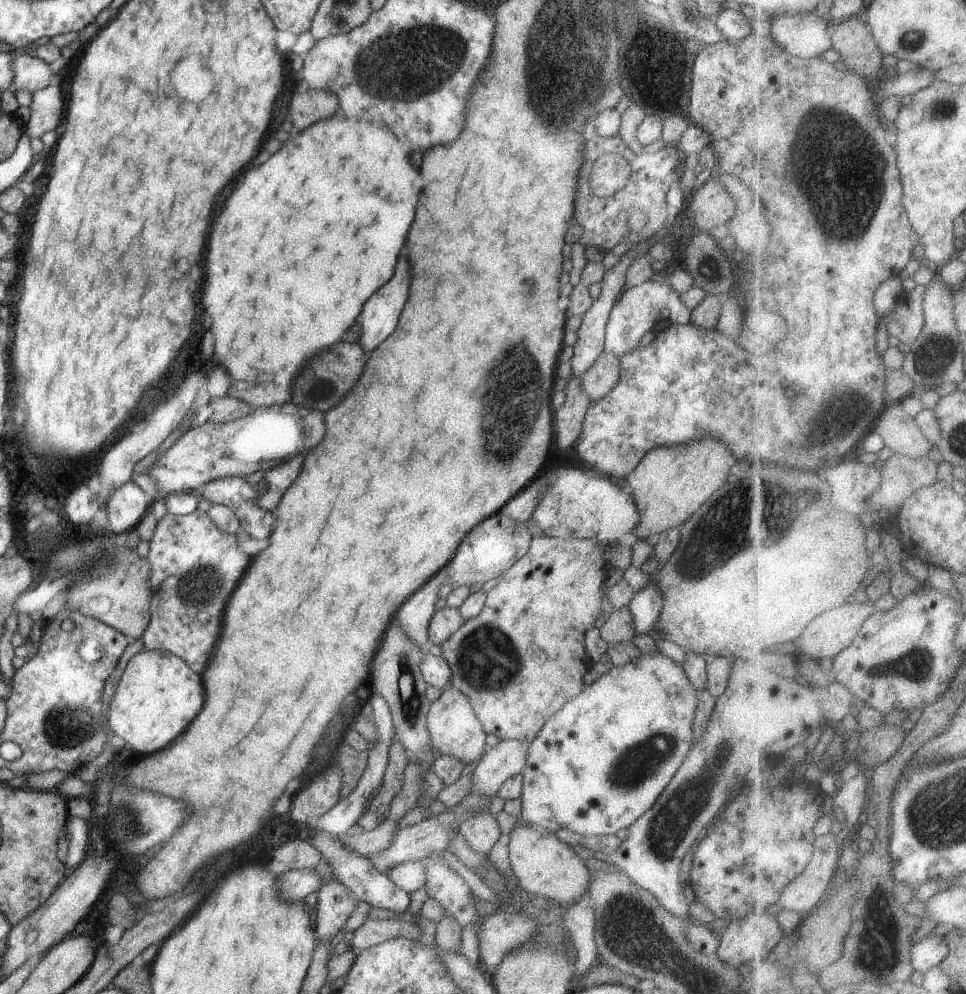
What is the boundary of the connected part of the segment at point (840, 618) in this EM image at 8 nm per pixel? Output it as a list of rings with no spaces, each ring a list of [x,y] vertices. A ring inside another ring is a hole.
[[[848,602],[848,604],[844,604],[836,610],[830,610],[826,614],[822,614],[820,618],[816,618],[814,624],[810,624],[806,628],[806,634],[802,634],[802,638],[798,638],[798,646],[804,650],[806,656],[814,656],[818,660],[835,658],[837,654],[843,653],[854,644],[865,622],[876,611],[878,611],[878,608],[874,604],[860,604],[860,602]]]

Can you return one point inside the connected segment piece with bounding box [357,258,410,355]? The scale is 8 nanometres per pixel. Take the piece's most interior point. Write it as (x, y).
(378, 318)

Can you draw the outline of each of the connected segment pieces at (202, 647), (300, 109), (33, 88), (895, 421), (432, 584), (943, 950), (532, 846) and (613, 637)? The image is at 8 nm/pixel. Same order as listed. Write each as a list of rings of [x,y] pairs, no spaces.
[[[196,510],[184,516],[176,516],[172,513],[164,515],[158,520],[154,534],[148,542],[149,552],[147,559],[154,566],[154,574],[164,574],[164,582],[156,590],[156,594],[162,594],[156,598],[156,622],[149,622],[150,626],[141,636],[146,650],[163,650],[167,653],[179,656],[187,665],[196,672],[202,674],[210,654],[214,652],[214,646],[220,638],[222,630],[222,614],[224,606],[234,592],[236,584],[240,582],[242,574],[250,566],[250,558],[240,549],[236,535],[221,531],[210,518],[206,511]]]
[[[309,88],[305,92],[297,91],[289,107],[290,120],[298,130],[304,130],[318,120],[334,116],[338,106],[338,97],[327,90]]]
[[[16,53],[14,61],[14,86],[15,91],[18,89],[26,92],[36,92],[37,90],[46,88],[58,79],[50,63],[38,58],[30,56],[26,53]]]
[[[902,402],[889,403],[876,430],[896,453],[915,459],[928,456],[934,447],[917,417],[908,414]]]
[[[450,565],[444,566],[436,576],[428,580],[420,590],[416,590],[408,602],[404,602],[398,610],[398,618],[409,639],[419,648],[429,640],[429,622],[436,610],[438,590],[442,584],[449,582]]]
[[[942,935],[928,936],[914,944],[913,963],[915,970],[926,975],[950,956],[950,946],[944,941],[946,937]]]
[[[518,825],[513,828],[509,837],[509,860],[513,874],[516,876],[518,884],[528,893],[559,902],[559,904],[572,906],[578,897],[588,891],[591,872],[588,871],[585,862],[579,856],[579,850],[563,843],[554,831],[534,825]]]
[[[629,604],[606,615],[599,623],[602,638],[611,645],[631,641],[635,637],[633,616]]]

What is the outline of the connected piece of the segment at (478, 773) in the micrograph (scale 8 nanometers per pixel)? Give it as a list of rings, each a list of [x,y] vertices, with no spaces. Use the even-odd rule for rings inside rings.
[[[501,740],[486,750],[472,772],[473,790],[485,797],[494,797],[498,789],[526,766],[529,744],[519,740]]]

